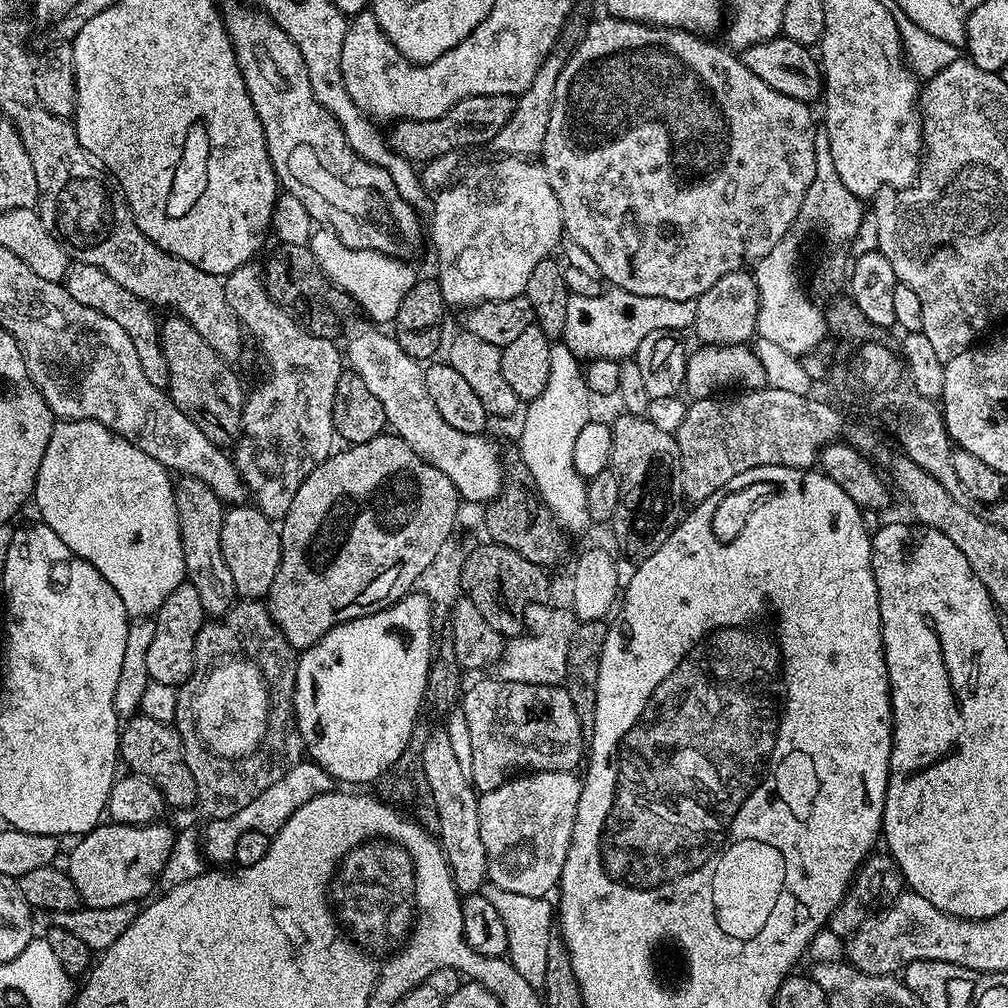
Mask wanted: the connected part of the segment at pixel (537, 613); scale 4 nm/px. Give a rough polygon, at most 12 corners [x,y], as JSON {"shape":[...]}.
{"shape":[[531,604],[497,680],[563,685],[576,613]]}

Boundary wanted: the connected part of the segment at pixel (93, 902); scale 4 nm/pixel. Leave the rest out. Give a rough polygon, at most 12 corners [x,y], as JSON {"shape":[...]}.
{"shape":[[104,822],[66,871],[87,907],[153,895],[177,838]]}

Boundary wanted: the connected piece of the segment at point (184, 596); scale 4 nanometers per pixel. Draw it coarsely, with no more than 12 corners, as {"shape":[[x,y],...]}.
{"shape":[[198,590],[162,602],[146,650],[148,679],[181,686],[206,622]]}

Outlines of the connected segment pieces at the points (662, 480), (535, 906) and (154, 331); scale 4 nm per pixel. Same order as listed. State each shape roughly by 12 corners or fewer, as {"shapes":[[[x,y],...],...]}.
{"shapes":[[[647,415],[610,425],[610,528],[639,562],[686,512],[678,442]],[[485,887],[506,926],[506,960],[532,985],[546,978],[553,901]],[[73,263],[68,292],[114,318],[146,378],[168,387],[153,305],[130,294],[106,270]]]}

